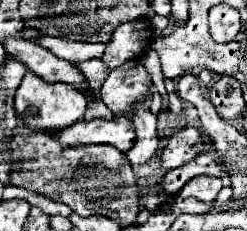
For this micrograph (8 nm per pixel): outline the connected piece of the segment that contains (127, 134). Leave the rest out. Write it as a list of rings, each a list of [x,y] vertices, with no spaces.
[[[116,116],[114,120],[78,120],[70,128],[50,132],[50,136],[62,146],[78,144],[110,144],[122,152],[128,152],[134,144],[134,126],[126,116]]]

